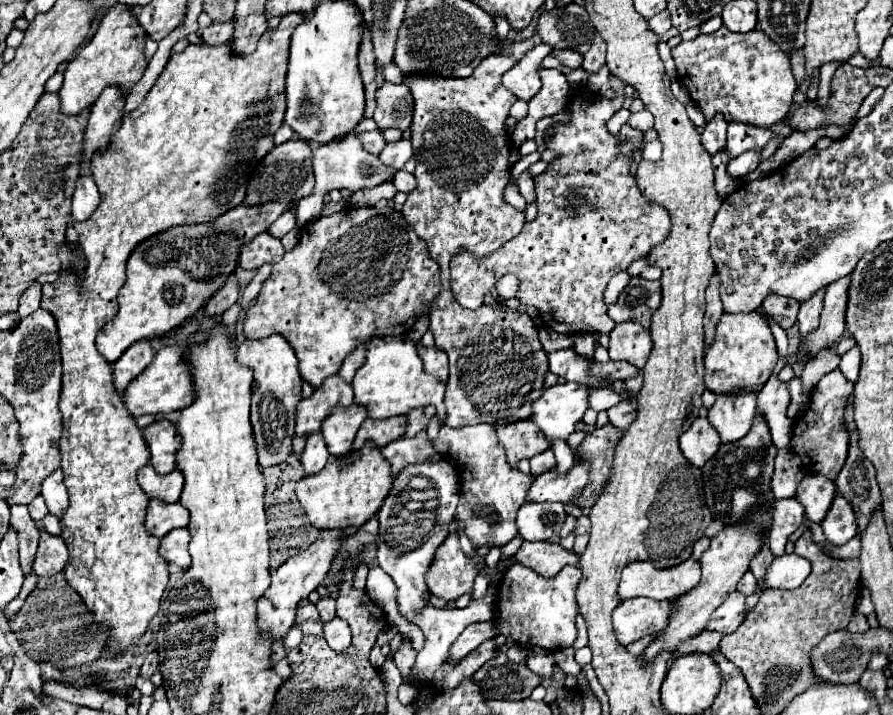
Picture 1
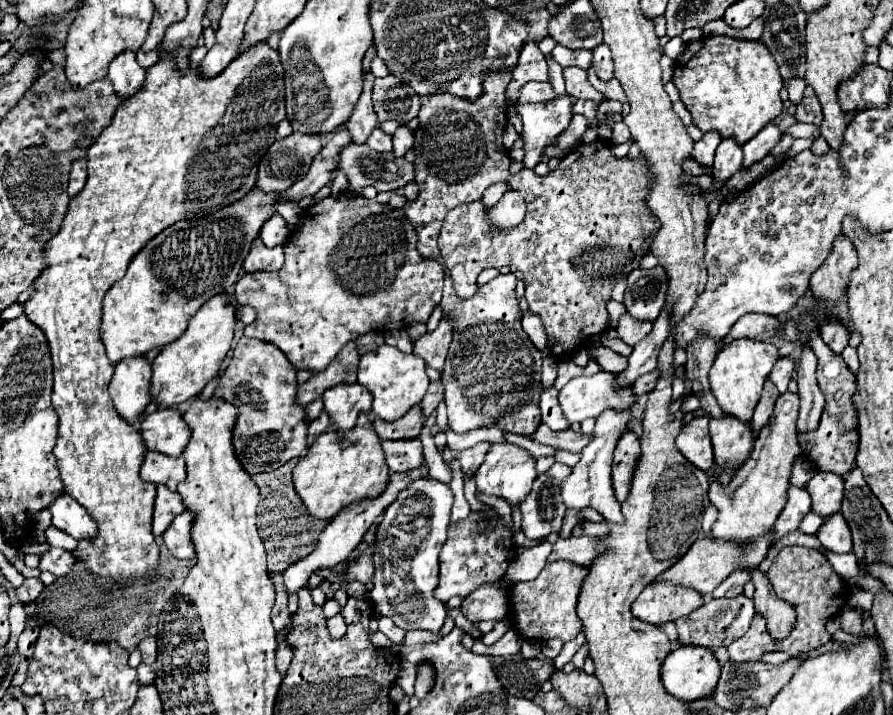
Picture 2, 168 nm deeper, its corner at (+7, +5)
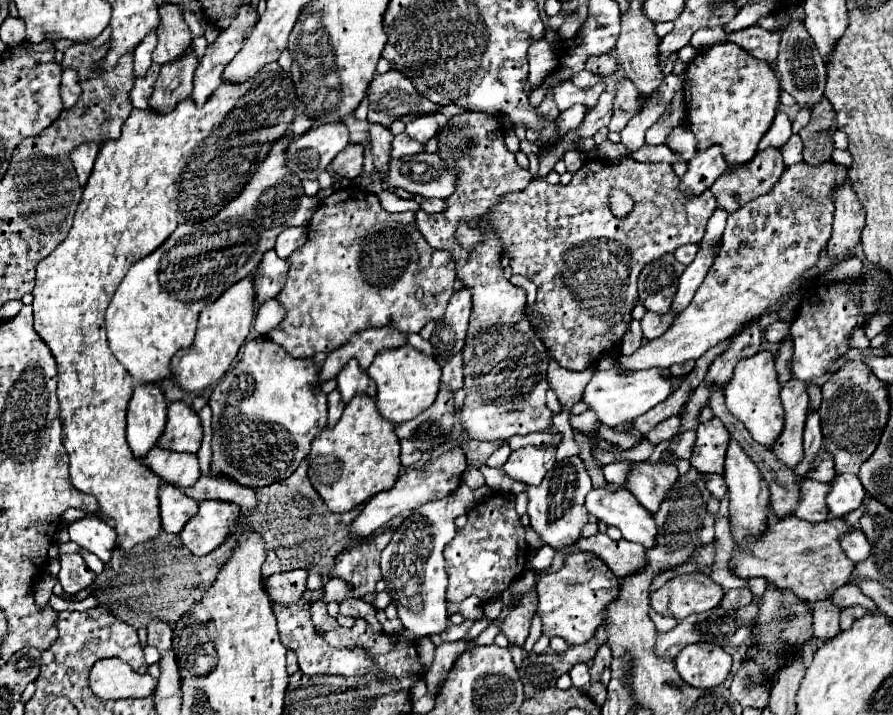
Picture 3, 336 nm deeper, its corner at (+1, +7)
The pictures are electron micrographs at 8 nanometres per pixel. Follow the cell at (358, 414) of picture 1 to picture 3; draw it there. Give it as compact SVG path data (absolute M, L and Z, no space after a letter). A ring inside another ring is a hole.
M356 360L348 362L348 366L344 366L344 370L340 370L338 390L342 394L344 404L348 404L356 392L368 392L370 388L372 388L372 380L368 378L368 374L364 370L360 370Z

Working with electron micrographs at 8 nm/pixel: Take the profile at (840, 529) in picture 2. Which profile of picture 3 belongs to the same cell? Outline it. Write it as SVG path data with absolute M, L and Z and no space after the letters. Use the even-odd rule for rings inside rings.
M854 530L854 532L846 534L840 540L840 544L842 544L842 550L846 552L846 556L854 562L866 560L870 556L870 550L872 550L872 546L870 546L870 542L868 542L868 538L864 536L862 530Z

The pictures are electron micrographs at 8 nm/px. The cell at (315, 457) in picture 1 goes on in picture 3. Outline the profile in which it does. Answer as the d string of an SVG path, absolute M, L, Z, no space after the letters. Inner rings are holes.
M336 388L328 394L328 426L334 426L340 420L342 410L344 410L344 402L342 402L340 392Z

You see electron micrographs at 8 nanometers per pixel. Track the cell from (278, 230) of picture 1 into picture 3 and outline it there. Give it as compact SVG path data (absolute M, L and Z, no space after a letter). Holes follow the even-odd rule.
M286 228L278 240L276 240L276 254L280 258L288 258L294 250L298 250L300 246L304 246L304 242L308 240L308 232L306 228Z

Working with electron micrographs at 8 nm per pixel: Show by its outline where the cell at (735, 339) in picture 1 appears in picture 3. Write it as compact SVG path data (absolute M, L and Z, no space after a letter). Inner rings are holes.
M758 352L752 358L740 360L734 370L734 378L724 390L724 396L728 410L746 426L752 438L762 446L772 448L772 442L780 438L780 430L784 428L784 406L780 402L780 386L778 374L774 370L774 356L770 352Z

